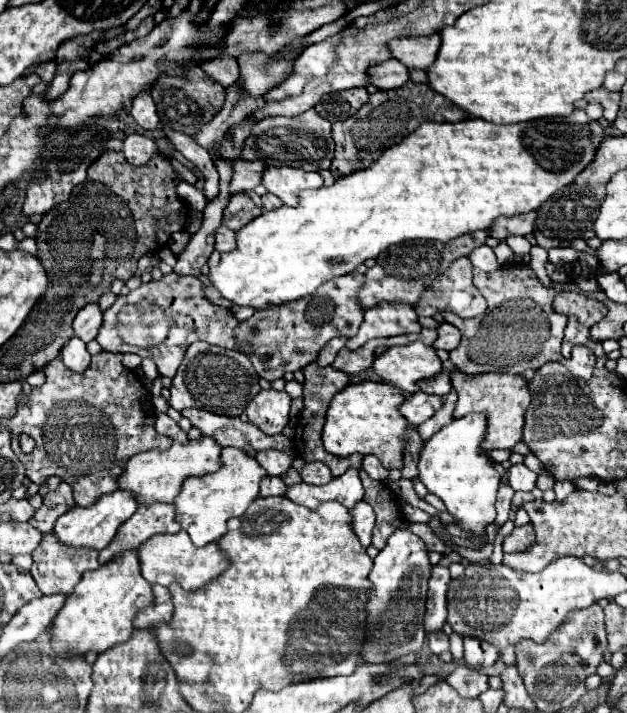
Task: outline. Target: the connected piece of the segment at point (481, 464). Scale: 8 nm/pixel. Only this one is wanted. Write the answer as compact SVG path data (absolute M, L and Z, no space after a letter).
M468 413L466 417L454 419L438 433L432 435L428 443L424 443L418 461L418 479L426 485L430 493L440 497L448 509L448 513L456 519L456 523L470 531L474 537L486 539L486 525L496 519L496 491L500 481L500 473L494 469L494 463L488 455L482 455L480 441L486 433L486 417L482 413Z

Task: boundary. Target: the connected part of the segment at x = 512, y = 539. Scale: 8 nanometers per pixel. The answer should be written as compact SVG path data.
M526 523L522 527L514 527L514 531L504 537L504 553L514 553L514 551L524 551L534 543L534 527L532 523Z

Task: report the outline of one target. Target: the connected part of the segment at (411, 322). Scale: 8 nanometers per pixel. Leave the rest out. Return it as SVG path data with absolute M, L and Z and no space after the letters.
M382 301L364 313L364 323L360 325L360 331L346 341L346 347L354 351L370 339L418 333L420 329L422 327L418 323L418 315L412 305Z

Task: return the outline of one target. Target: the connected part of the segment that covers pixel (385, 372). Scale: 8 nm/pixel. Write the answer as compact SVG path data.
M414 341L410 345L390 347L374 359L372 369L382 377L382 381L412 395L418 391L418 381L428 379L442 369L442 361L434 353L434 347Z

